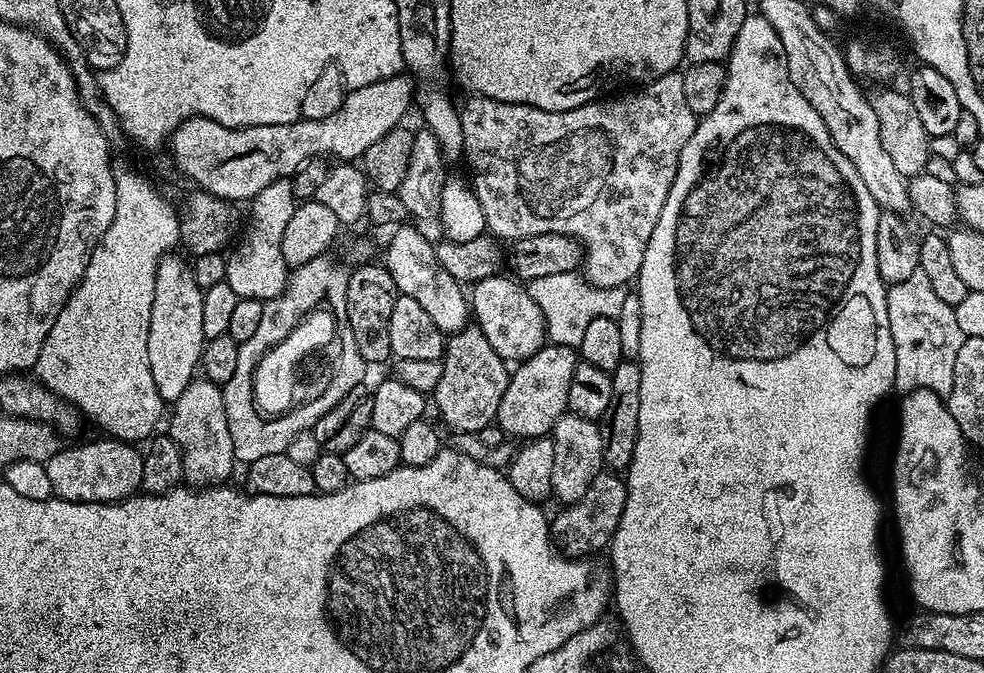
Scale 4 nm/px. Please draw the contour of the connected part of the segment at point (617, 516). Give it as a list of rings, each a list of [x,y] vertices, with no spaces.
[[[602,470],[592,482],[586,494],[573,504],[561,507],[561,512],[551,517],[550,531],[555,547],[569,558],[588,558],[592,552],[600,552],[609,547],[612,535],[618,530],[618,522],[622,522],[622,514],[626,510],[626,494],[628,486],[623,475],[612,470]]]

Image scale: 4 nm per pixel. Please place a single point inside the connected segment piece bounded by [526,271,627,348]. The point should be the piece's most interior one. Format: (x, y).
(569, 303)

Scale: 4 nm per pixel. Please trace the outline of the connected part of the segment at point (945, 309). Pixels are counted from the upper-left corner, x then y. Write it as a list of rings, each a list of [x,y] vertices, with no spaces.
[[[920,267],[916,268],[904,282],[889,285],[887,294],[887,317],[890,320],[891,337],[895,348],[895,382],[893,387],[902,394],[915,389],[930,389],[941,398],[947,397],[953,388],[955,359],[967,337],[959,329],[958,318],[954,315],[954,306],[942,301],[931,289],[927,275]]]

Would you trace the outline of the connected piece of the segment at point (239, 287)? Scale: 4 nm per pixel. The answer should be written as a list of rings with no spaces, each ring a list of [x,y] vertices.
[[[289,179],[279,180],[266,186],[260,194],[249,201],[250,214],[246,226],[242,228],[237,242],[231,247],[226,258],[225,283],[240,298],[268,300],[268,284],[280,284],[285,288],[290,269],[282,256],[282,233],[293,217],[297,199]]]

